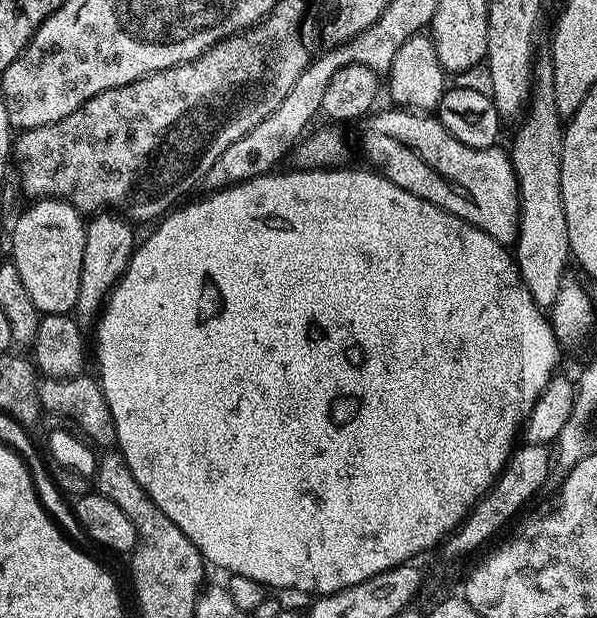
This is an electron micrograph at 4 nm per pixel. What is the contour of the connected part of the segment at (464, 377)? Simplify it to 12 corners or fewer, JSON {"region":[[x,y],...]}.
{"region":[[373,169],[171,209],[116,450],[321,596],[486,495],[560,347]]}

